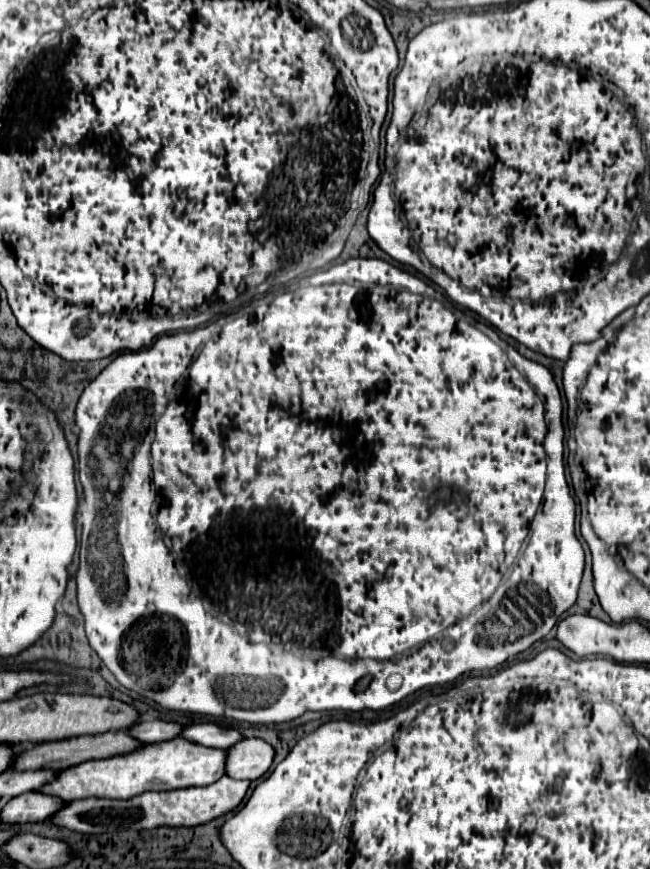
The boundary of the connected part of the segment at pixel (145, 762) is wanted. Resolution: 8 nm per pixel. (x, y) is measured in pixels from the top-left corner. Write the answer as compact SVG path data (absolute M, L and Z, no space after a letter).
M171 739L171 741L161 741L161 743L147 743L147 745L141 745L141 747L137 747L135 751L131 751L131 753L121 753L121 755L115 755L115 757L107 757L107 759L95 759L95 761L85 761L85 763L79 763L79 765L73 765L73 767L67 767L63 773L59 773L53 781L49 781L49 783L45 783L45 785L41 785L39 789L35 789L35 791L39 791L39 793L45 793L45 795L53 795L53 797L59 797L59 799L63 799L65 803L67 801L75 801L75 799L85 799L85 797L107 797L107 799L127 799L127 797L133 797L133 795L139 795L139 793L145 793L145 791L171 791L171 789L179 789L179 787L191 787L191 785L207 785L207 783L213 783L213 781L217 781L219 777L223 777L225 775L225 749L209 749L209 747L203 747L203 745L195 745L195 743L191 743L191 741L183 741L183 739Z

